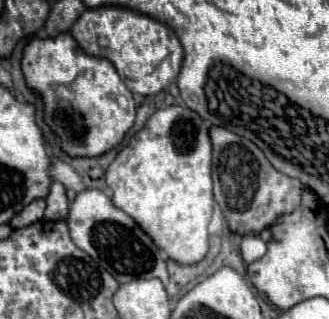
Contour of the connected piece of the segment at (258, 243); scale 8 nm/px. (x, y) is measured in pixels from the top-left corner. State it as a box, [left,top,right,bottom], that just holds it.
[242,237,266,263]

